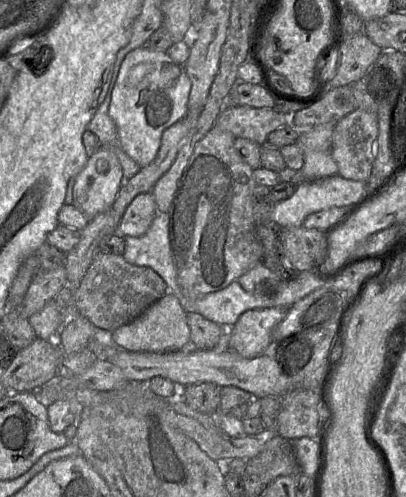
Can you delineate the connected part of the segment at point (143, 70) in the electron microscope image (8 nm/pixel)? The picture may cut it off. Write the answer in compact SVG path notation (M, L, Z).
M142 46L125 56L112 90L109 115L117 127L120 146L140 168L157 156L163 132L188 113L190 90L191 81L184 66L175 63L166 52Z

